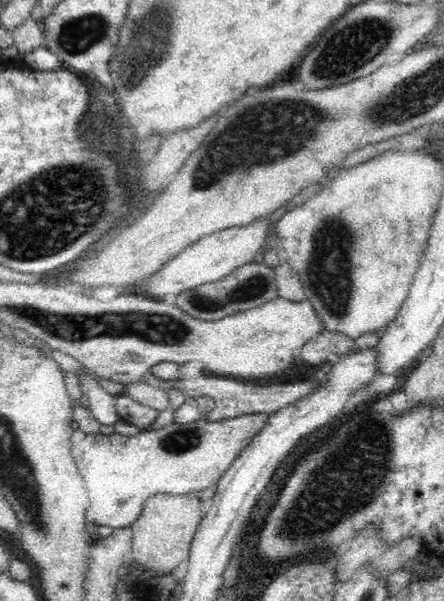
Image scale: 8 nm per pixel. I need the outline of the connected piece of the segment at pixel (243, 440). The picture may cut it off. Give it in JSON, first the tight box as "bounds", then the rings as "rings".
{"bounds":[71,413,269,530],"rings":[[[263,413],[242,415],[240,418],[219,422],[209,422],[203,418],[194,424],[182,424],[182,426],[170,424],[156,432],[142,430],[133,437],[118,433],[86,435],[79,429],[76,430],[71,438],[71,456],[88,488],[89,507],[85,519],[108,530],[130,528],[131,524],[138,520],[144,503],[151,496],[159,494],[180,496],[207,489],[210,484],[222,478],[239,452],[266,425],[268,418],[269,415]]]}

